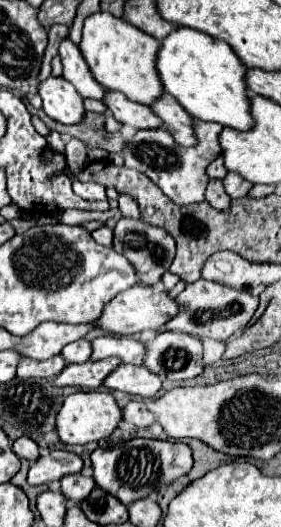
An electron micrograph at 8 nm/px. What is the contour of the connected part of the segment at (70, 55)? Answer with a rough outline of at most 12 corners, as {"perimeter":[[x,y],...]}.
{"perimeter":[[61,41],[63,77],[83,99],[103,99],[93,79],[81,51]]}

